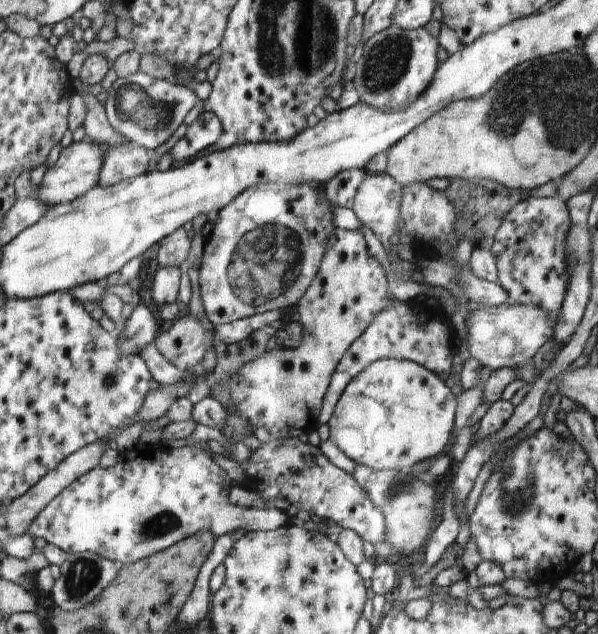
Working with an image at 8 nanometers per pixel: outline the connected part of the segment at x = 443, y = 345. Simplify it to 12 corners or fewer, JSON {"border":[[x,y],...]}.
{"border":[[392,305],[340,358],[317,419],[327,423],[367,365],[416,362],[445,382],[454,325],[435,307]]}

